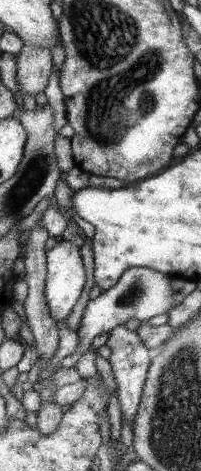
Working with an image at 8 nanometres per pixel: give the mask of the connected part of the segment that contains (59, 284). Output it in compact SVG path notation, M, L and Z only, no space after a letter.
M59 240L58 244L46 253L48 272L46 275L45 295L47 305L53 319L56 321L67 319L77 299L81 297L81 291L85 287L87 273L83 266L80 247L69 240Z

